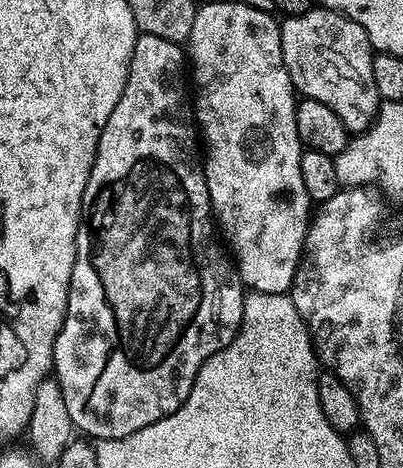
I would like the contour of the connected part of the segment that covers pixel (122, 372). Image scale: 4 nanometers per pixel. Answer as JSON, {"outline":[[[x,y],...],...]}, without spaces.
{"outline":[[[138,34],[131,57],[127,85],[123,89],[123,97],[119,97],[119,105],[115,105],[111,117],[107,117],[107,125],[103,125],[103,133],[99,137],[99,145],[95,153],[95,165],[89,174],[87,189],[83,189],[81,220],[77,230],[77,252],[75,253],[75,265],[71,269],[69,304],[65,310],[65,320],[59,329],[59,337],[53,346],[52,374],[63,389],[63,401],[67,401],[67,413],[71,413],[74,428],[90,440],[127,437],[175,413],[175,409],[179,409],[183,401],[187,401],[187,393],[191,393],[191,385],[203,361],[219,353],[219,349],[231,345],[231,341],[237,336],[237,330],[241,327],[247,291],[242,284],[241,275],[237,272],[234,260],[227,254],[224,246],[221,248],[217,244],[217,239],[213,236],[215,216],[213,207],[209,204],[207,181],[202,163],[199,131],[195,126],[195,111],[191,106],[191,91],[187,86],[186,52],[176,43],[163,41],[163,37]]]}

